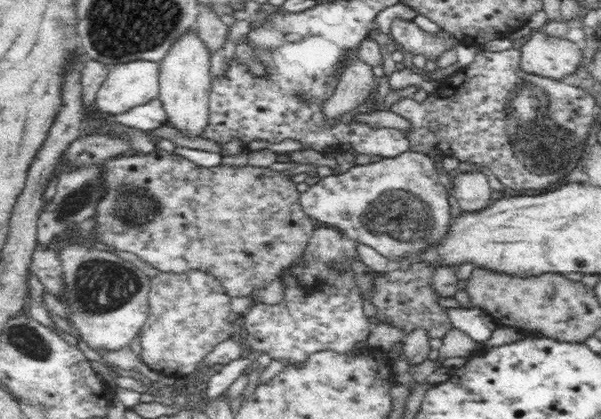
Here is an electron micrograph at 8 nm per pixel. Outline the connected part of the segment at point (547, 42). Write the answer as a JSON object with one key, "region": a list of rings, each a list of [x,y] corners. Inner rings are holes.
{"region":[[[536,31],[519,49],[520,68],[531,75],[561,80],[577,72],[582,62],[582,49],[581,43]]]}

